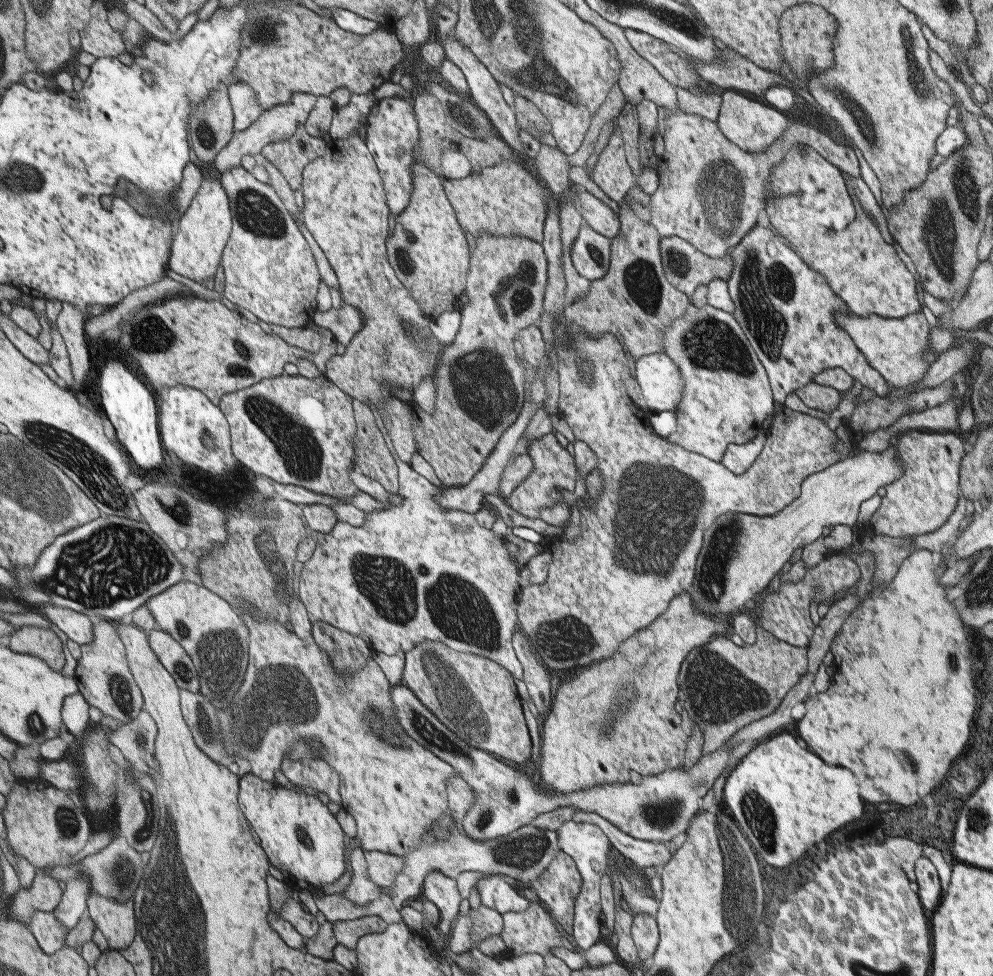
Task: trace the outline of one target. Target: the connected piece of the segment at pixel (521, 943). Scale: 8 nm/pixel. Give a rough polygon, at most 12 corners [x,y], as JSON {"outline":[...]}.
{"outline":[[539,902],[506,912],[505,948],[542,957],[561,947],[553,917]]}

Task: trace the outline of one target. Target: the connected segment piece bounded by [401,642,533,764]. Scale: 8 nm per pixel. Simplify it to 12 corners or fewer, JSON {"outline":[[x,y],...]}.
{"outline":[[447,644],[408,651],[401,683],[459,738],[531,758],[521,683]]}

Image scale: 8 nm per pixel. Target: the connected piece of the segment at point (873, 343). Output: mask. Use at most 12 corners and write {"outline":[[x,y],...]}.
{"outline":[[849,310],[835,323],[891,388],[912,387],[933,358],[921,312]]}

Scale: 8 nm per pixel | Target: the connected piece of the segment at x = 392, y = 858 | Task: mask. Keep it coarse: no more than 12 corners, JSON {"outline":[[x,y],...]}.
{"outline":[[366,851],[370,877],[393,886],[406,860],[399,855]]}

